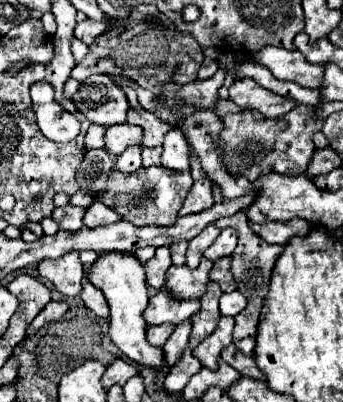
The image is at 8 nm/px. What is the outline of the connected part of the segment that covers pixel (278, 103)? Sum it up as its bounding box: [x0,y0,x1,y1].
[229,78,297,118]

